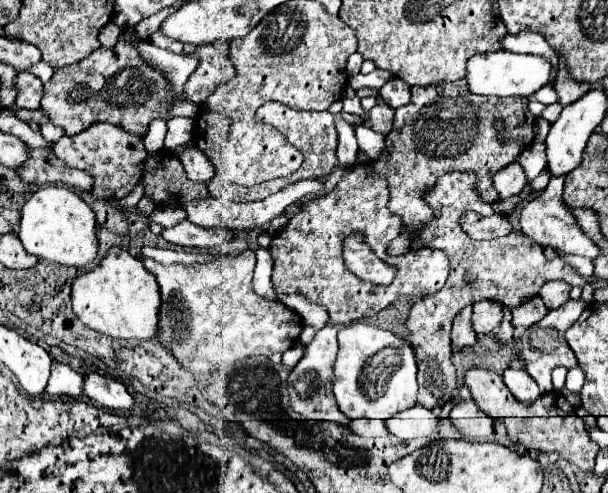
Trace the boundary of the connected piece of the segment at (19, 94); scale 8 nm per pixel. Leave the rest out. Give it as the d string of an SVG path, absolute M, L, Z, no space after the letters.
M18 72L16 74L16 108L24 108L24 110L38 110L40 108L40 100L44 96L44 86L40 82L38 76L30 74L30 72Z

